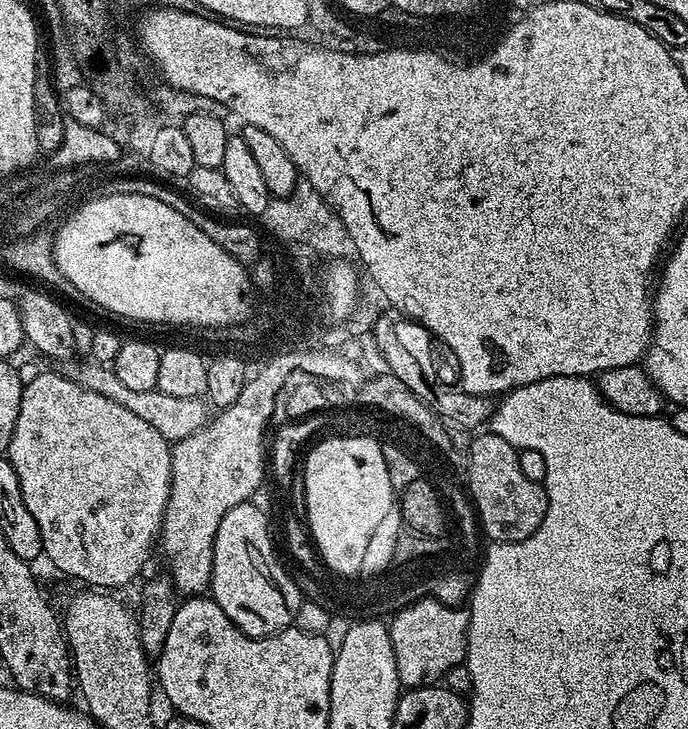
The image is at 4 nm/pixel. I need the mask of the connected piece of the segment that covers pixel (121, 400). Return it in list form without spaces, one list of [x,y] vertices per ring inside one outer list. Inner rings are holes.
[[[84,358],[81,364],[72,362],[67,365],[66,375],[78,386],[82,386],[86,390],[94,390],[94,394],[102,394],[102,398],[110,398],[110,402],[118,402],[118,406],[126,406],[126,410],[130,410],[138,418],[143,418],[150,426],[154,426],[154,430],[158,430],[158,434],[162,434],[162,438],[169,442],[175,442],[182,438],[188,438],[190,434],[194,434],[203,428],[210,419],[210,408],[201,397],[194,398],[178,398],[171,394],[162,394],[160,388],[154,390],[129,390],[118,378],[118,374],[114,374],[111,367],[107,364],[98,364],[91,358]]]

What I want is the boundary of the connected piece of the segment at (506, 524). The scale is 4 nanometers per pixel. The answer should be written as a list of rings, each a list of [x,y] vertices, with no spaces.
[[[484,430],[472,437],[468,463],[471,465],[474,516],[477,521],[480,519],[485,534],[489,536],[487,539],[501,544],[513,544],[530,538],[530,534],[534,534],[544,520],[548,499],[543,483],[522,474],[520,452],[517,448],[510,446],[506,438]]]

